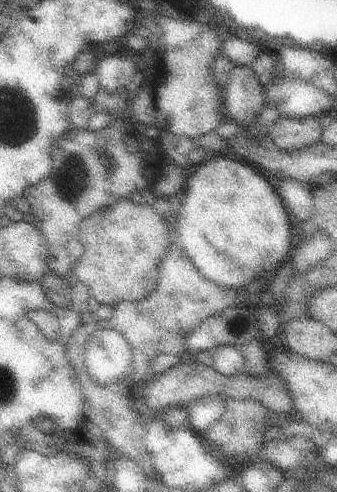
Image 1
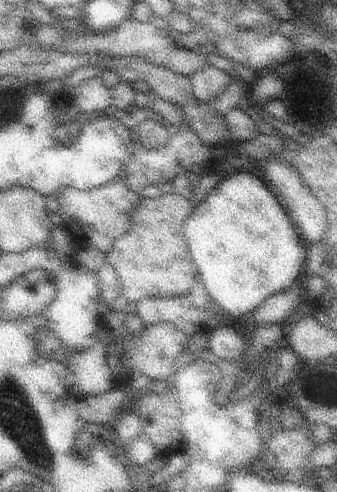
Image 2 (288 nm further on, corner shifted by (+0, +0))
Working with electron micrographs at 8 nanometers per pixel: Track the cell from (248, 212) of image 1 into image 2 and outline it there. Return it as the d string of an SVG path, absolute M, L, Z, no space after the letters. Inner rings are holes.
M257 172L235 174L231 178L221 180L219 186L209 192L205 202L197 204L193 214L185 220L183 232L193 262L199 270L199 278L203 280L209 296L213 296L213 300L223 308L227 320L249 320L255 308L259 308L271 296L289 290L307 274L307 262L311 260L311 254L301 246L293 224L289 222L283 208L273 196L275 192Z

